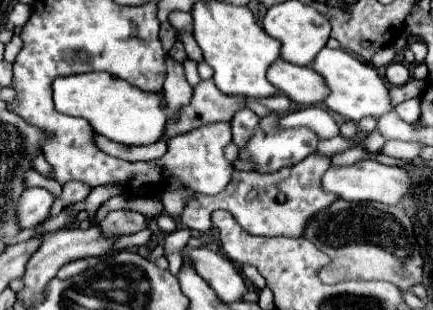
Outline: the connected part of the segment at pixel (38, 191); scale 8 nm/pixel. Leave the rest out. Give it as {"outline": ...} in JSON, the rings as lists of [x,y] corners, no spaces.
{"outline":[[[26,188],[16,202],[16,218],[20,218],[20,228],[34,228],[40,224],[54,202],[54,196],[44,188]]]}

